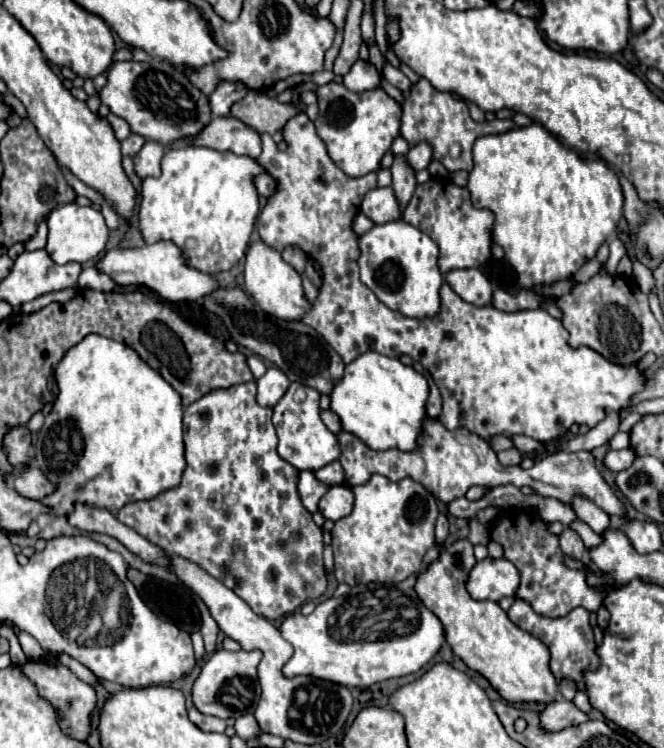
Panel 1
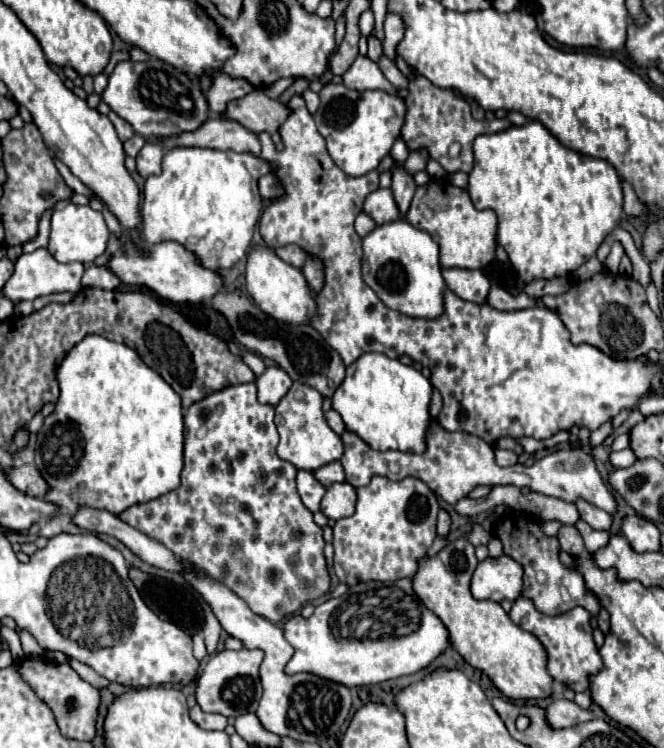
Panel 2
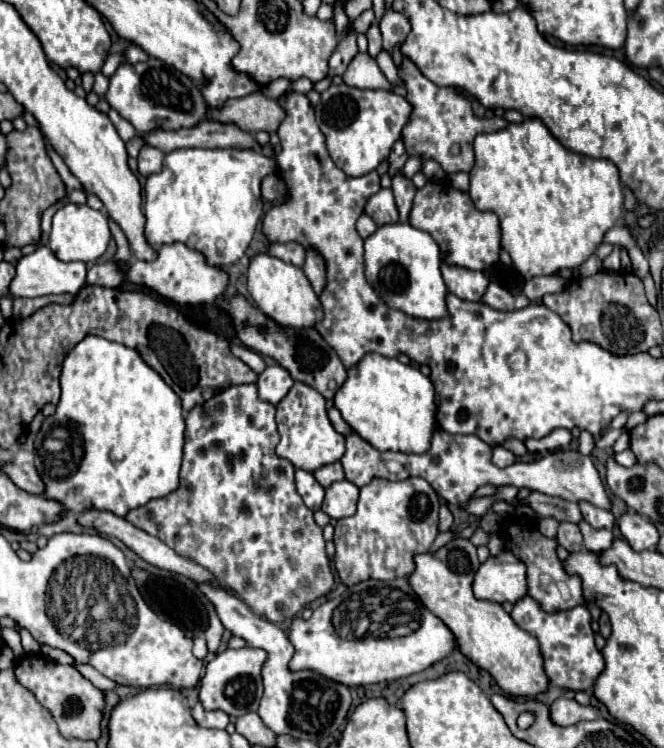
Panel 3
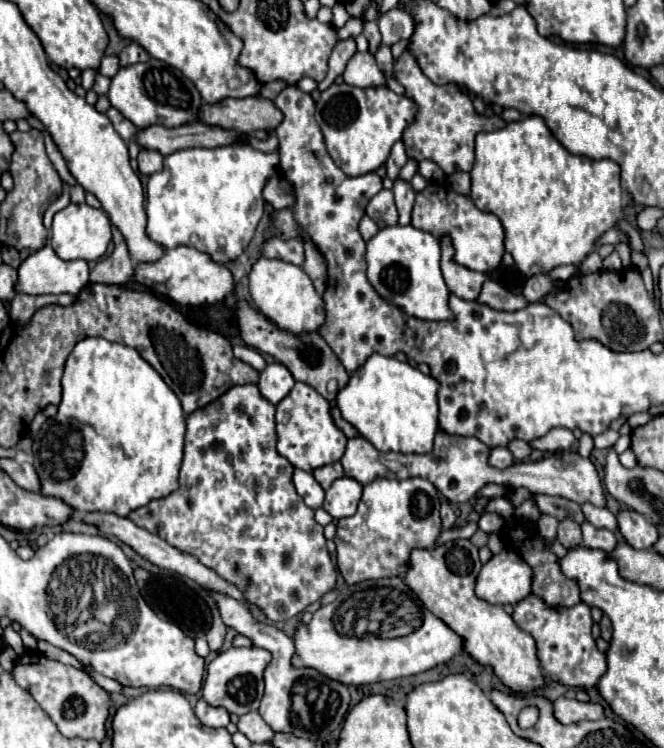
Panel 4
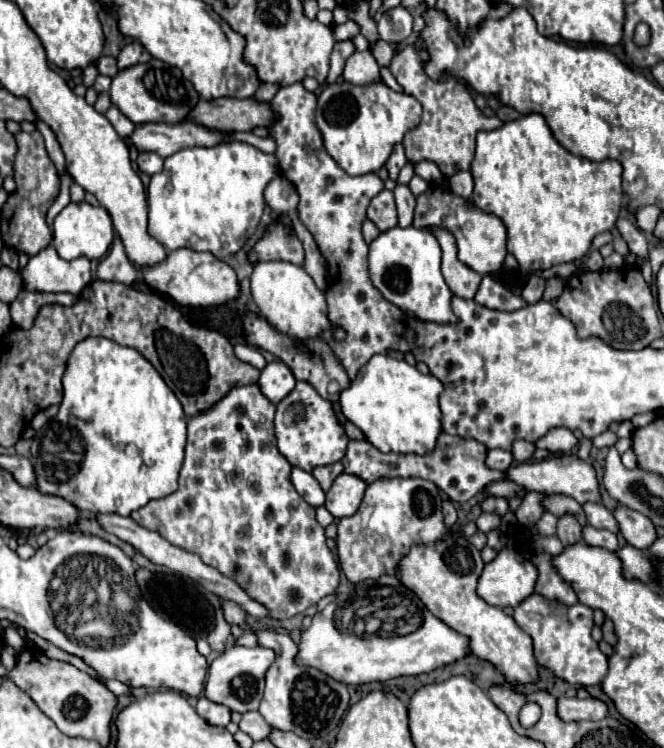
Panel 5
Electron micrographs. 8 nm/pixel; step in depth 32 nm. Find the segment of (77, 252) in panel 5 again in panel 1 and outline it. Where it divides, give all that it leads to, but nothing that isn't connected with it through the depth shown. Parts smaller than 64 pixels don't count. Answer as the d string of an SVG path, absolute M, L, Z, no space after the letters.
M62 204L52 210L48 216L48 240L46 240L46 252L56 264L68 264L68 262L90 262L98 254L104 252L108 240L108 226L104 222L104 216L94 208L84 208L78 204Z

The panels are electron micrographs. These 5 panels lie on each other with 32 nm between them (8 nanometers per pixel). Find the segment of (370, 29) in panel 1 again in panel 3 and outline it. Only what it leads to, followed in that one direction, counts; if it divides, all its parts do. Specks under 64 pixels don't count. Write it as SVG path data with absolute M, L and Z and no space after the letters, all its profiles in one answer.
M366 10L366 12L360 14L360 18L358 18L352 26L354 26L354 30L356 30L358 34L366 34L368 28L372 26L372 22L374 22L374 12L372 12L372 10Z

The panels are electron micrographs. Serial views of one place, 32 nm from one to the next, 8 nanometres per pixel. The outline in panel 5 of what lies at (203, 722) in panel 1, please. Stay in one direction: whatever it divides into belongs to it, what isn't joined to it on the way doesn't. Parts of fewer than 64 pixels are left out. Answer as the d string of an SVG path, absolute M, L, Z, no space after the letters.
M204 696L196 704L196 712L200 714L200 718L204 718L212 726L228 726L230 724L228 708L224 708L222 704L212 704Z

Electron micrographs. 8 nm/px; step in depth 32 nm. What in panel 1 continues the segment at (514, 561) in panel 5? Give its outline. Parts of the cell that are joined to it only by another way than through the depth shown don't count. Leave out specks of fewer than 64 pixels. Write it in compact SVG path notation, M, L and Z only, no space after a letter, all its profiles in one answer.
M486 558L482 562L476 562L472 572L468 572L466 580L468 594L474 600L492 600L492 602L498 602L504 596L514 598L518 584L520 584L518 568L504 558L500 560Z

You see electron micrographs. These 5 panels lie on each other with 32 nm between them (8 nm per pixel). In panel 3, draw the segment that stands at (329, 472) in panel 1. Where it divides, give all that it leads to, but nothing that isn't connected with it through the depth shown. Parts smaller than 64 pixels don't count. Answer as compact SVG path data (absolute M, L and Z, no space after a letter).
M332 462L332 464L326 464L322 468L318 468L314 472L314 478L324 486L328 488L332 482L338 482L338 480L344 480L344 470L342 470L342 464L340 462Z

